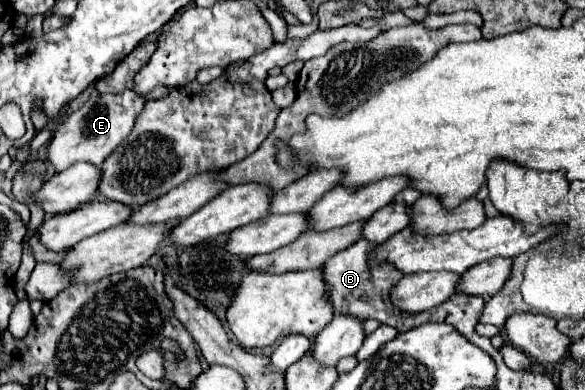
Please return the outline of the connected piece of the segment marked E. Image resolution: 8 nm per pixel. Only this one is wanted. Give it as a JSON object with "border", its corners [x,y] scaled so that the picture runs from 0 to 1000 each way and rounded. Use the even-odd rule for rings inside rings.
{"border":[[[212,231],[205,241],[157,241],[154,256],[120,292],[96,333],[89,364],[82,369],[82,410],[92,421],[96,441],[113,436],[126,415],[154,415],[174,421],[198,374],[209,369],[212,349],[226,338],[232,297],[246,282],[250,251],[232,241],[229,231]]]}

